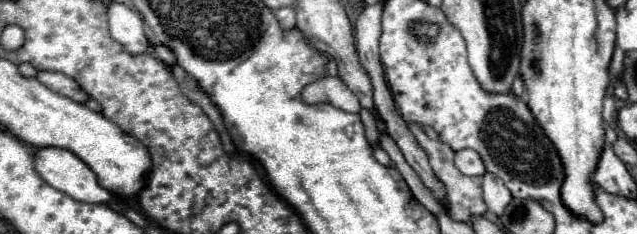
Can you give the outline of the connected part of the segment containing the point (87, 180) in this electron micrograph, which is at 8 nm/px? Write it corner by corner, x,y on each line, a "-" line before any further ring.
43,147
35,151
35,169
51,187
85,203
113,203
121,201
103,189
95,173
71,151
59,147

